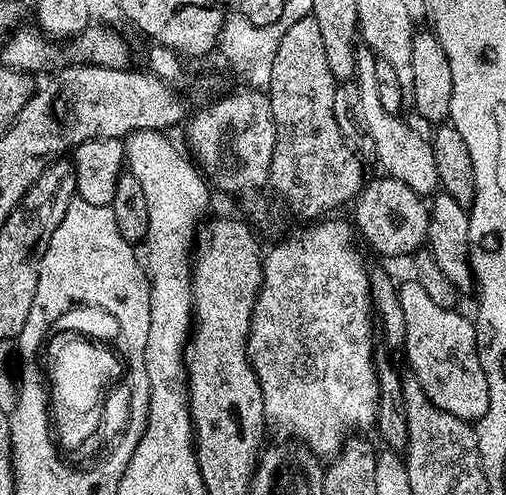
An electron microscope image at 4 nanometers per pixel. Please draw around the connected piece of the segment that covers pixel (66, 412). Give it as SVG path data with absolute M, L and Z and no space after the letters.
M72 331L53 332L44 343L43 371L48 386L49 418L60 449L81 447L100 429L105 396L114 383L124 377L122 357L102 341L93 341Z

